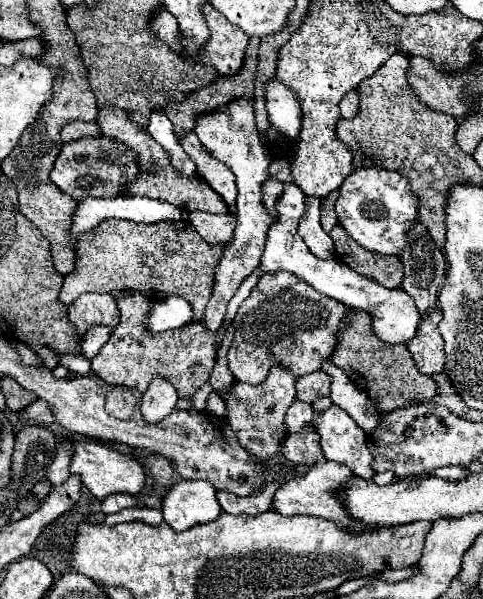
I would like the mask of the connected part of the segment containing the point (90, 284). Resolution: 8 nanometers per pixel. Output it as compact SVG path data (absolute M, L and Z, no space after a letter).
M103 221L103 225L99 225L99 229L95 229L95 233L87 233L87 237L81 237L79 239L79 249L77 249L77 261L75 261L75 269L65 275L65 281L63 281L63 287L61 287L61 293L59 293L59 301L65 303L65 305L71 305L81 293L111 293L115 289L119 291L139 291L139 293L145 293L147 297L151 297L153 301L157 299L165 299L165 297L183 297L191 309L193 309L193 321L199 323L205 315L205 305L211 297L211 289L213 289L213 269L215 265L219 263L219 257L223 255L223 245L209 245L201 239L201 235L193 229L193 225L189 225L189 221L161 221L161 223L151 223L151 225L145 225L145 223L133 223L133 221Z

